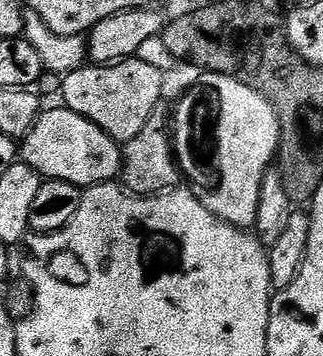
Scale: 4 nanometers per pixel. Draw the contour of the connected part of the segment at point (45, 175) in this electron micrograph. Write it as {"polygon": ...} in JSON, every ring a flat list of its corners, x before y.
{"polygon":[[58,105,52,111,44,110,39,120,32,125,29,133,21,140,22,162,29,164,43,179,69,181,80,189,95,187,99,183,109,183,120,178,123,169,123,147,109,133,102,131,93,121,73,113,65,105]]}

